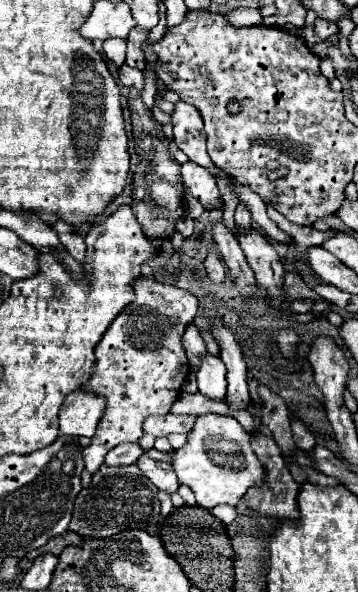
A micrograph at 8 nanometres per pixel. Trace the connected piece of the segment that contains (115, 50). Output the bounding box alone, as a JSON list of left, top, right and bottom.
[104,38,126,66]

